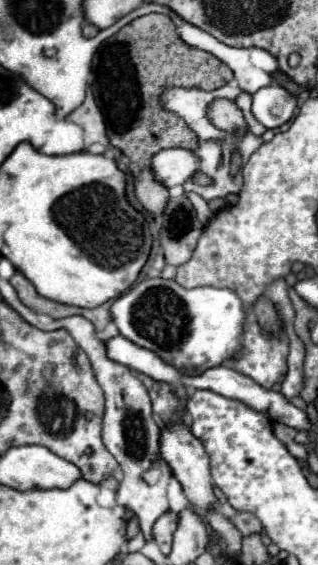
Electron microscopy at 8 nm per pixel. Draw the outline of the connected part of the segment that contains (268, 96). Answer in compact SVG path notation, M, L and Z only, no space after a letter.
M269 85L269 87L259 89L253 95L251 109L253 109L253 115L257 117L257 121L263 123L267 129L279 129L293 117L295 109L297 109L297 101L283 87Z

